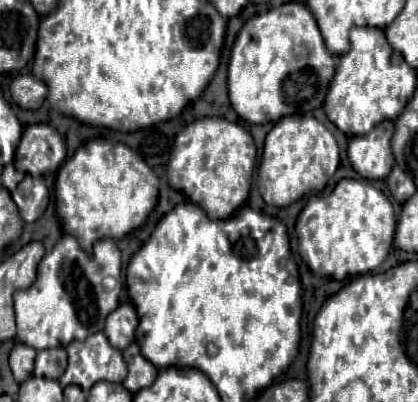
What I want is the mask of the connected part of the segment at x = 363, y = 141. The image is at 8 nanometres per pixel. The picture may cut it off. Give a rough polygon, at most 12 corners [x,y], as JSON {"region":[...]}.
{"region":[[394,123],[350,139],[348,159],[364,179],[388,177]]}

